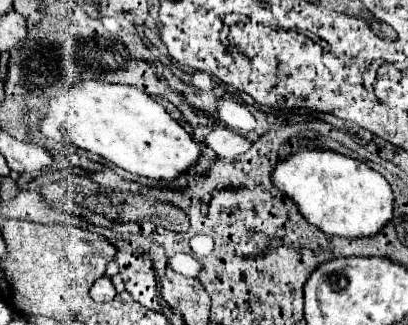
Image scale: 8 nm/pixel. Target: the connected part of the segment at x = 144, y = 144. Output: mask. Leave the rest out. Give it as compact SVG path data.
M101 81L77 83L69 91L63 91L59 99L57 97L49 99L49 111L41 119L39 129L43 135L55 141L97 153L103 159L111 161L113 165L153 181L179 179L181 175L187 173L189 167L197 165L197 159L201 155L199 143L195 143L193 137L155 99L151 99L147 93L139 91L137 87L129 87L129 85L113 85L113 83L101 83Z

